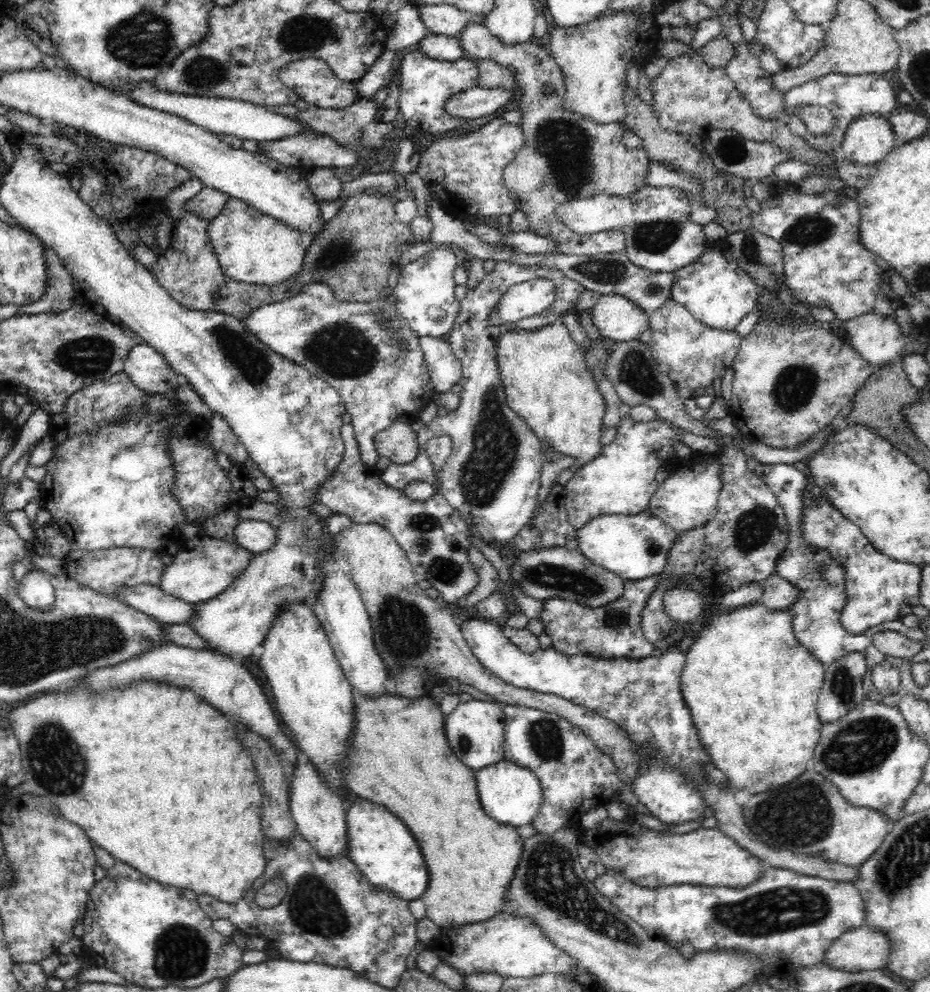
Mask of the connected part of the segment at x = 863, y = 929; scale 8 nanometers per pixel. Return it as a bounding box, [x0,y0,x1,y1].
[822,925,890,971]

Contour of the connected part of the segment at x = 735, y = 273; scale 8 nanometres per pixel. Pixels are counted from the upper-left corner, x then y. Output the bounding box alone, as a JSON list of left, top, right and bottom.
[671,248,759,330]

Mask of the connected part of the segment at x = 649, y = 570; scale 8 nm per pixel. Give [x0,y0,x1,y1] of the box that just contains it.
[577,511,679,581]

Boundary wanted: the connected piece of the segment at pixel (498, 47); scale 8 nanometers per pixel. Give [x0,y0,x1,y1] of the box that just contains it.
[459,23,649,256]

